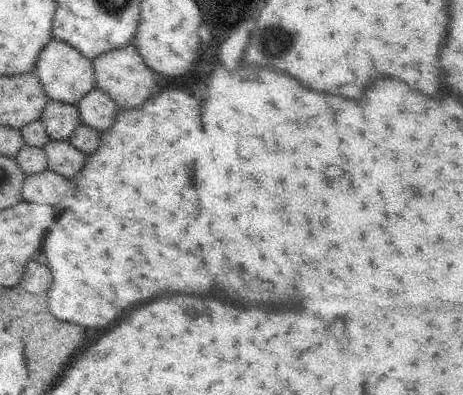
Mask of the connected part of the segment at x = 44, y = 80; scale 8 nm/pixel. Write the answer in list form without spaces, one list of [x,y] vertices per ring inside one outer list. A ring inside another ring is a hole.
[[[54,36],[41,51],[35,70],[41,86],[50,101],[77,105],[96,84],[93,61],[82,56],[72,44],[60,41]]]

